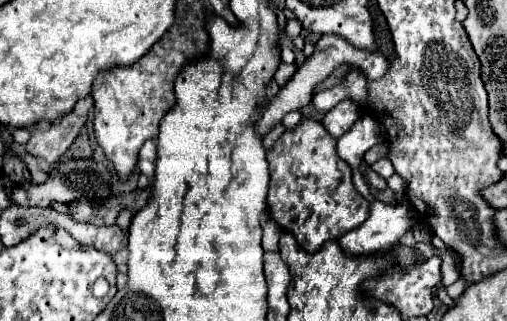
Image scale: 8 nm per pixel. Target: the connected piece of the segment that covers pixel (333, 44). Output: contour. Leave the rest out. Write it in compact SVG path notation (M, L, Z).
M328 34L328 36L322 36L318 42L316 42L316 48L314 48L314 54L310 56L310 58L306 58L306 62L302 64L302 66L298 66L298 70L294 72L294 76L286 82L286 86L282 86L280 90L278 90L278 94L266 104L266 108L262 110L262 116L260 116L260 120L254 124L254 132L256 132L256 136L260 136L260 138L264 138L274 126L278 126L280 122L282 122L282 118L286 116L286 114L290 114L290 112L294 112L294 110L302 110L304 106L308 106L310 104L310 100L312 100L312 94L314 94L314 88L320 84L320 82L324 82L338 66L342 66L342 64L348 64L348 66L358 66L364 74L366 74L366 78L370 78L372 82L380 82L382 78L384 78L384 74L386 74L386 70L388 70L388 62L386 62L386 58L378 52L374 52L374 54L368 54L368 52L364 52L364 50L356 50L354 46L350 46L348 42L344 42L344 38L340 38L340 36L334 36L334 34Z

